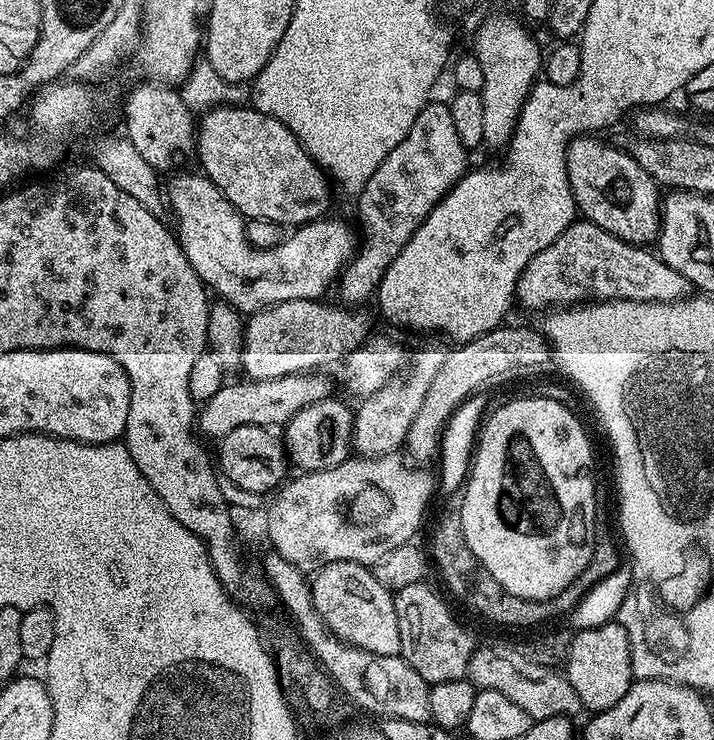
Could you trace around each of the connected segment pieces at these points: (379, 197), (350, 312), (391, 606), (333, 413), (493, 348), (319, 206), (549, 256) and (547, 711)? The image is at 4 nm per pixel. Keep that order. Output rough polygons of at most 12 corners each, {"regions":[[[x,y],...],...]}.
{"regions":[[[447,103],[425,104],[358,193],[338,281],[360,306],[469,171]],[[295,300],[246,320],[243,375],[339,365],[368,339],[360,310]],[[334,562],[310,583],[333,636],[400,655],[393,593],[371,567]],[[329,398],[283,425],[301,473],[349,459],[354,412]],[[501,326],[445,355],[406,449],[435,461],[460,404],[550,360],[543,331]],[[227,104],[195,155],[248,220],[309,224],[329,177],[278,118]],[[577,219],[522,270],[524,308],[673,304],[655,251]],[[477,647],[467,679],[498,690],[533,722],[576,718],[563,671]]]}

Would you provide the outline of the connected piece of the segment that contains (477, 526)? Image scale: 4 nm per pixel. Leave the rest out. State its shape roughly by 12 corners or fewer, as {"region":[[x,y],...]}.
{"region":[[539,394],[483,421],[458,504],[506,591],[594,555],[592,444]]}

